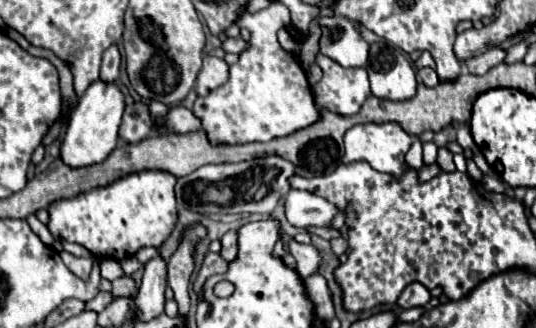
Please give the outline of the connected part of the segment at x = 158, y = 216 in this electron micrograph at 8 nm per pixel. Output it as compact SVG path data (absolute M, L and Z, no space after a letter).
M143 170L127 174L109 186L99 186L89 192L81 192L73 198L57 200L49 206L49 232L53 238L63 238L67 242L77 242L85 246L91 254L99 258L113 258L123 260L133 256L139 248L145 246L161 246L161 242L171 234L175 222L177 222L177 204L175 204L175 176L163 170Z

